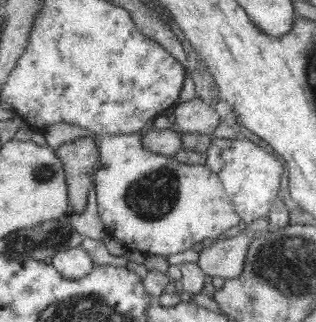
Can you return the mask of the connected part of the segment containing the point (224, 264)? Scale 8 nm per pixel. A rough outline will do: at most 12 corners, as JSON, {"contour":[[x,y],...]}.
{"contour":[[243,233],[216,239],[197,264],[212,277],[235,278],[251,239]]}

